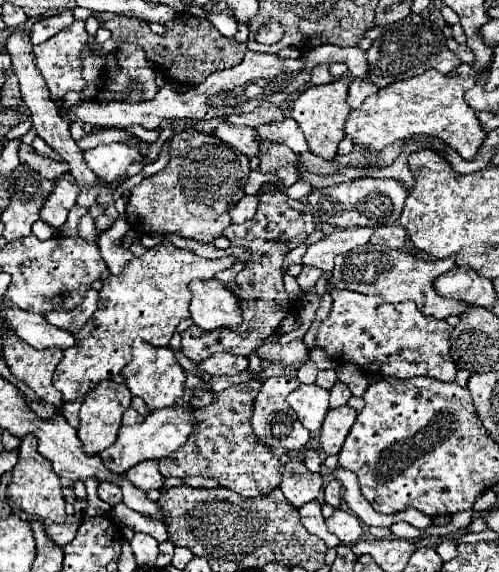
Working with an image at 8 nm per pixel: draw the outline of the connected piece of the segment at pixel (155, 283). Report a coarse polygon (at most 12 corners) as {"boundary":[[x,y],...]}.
{"boundary":[[164,241],[104,279],[96,313],[54,371],[64,419],[190,317],[202,259]]}

